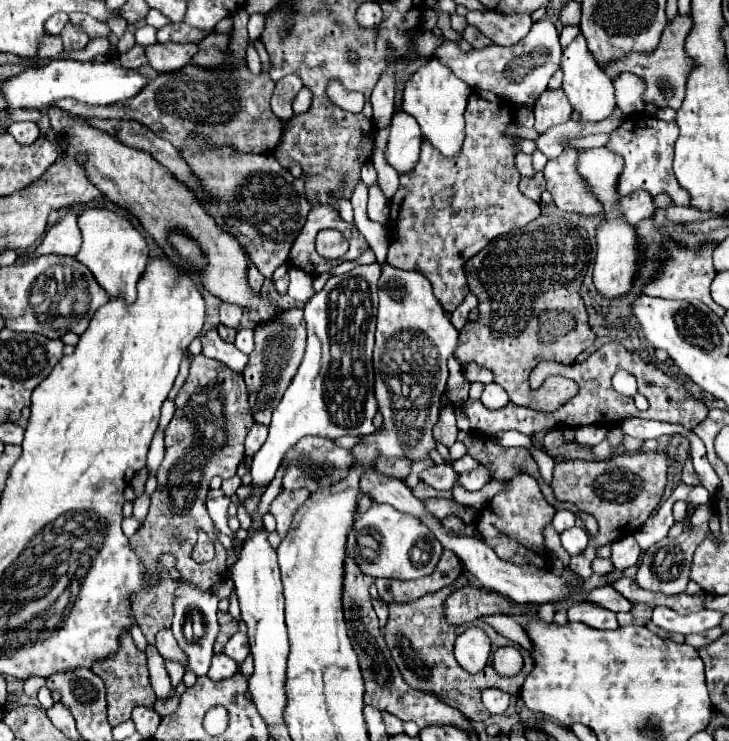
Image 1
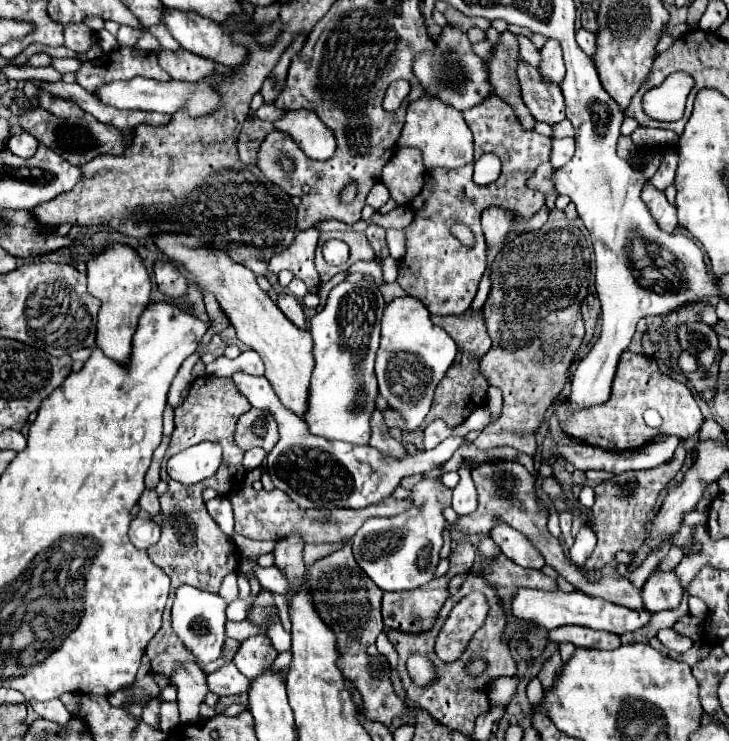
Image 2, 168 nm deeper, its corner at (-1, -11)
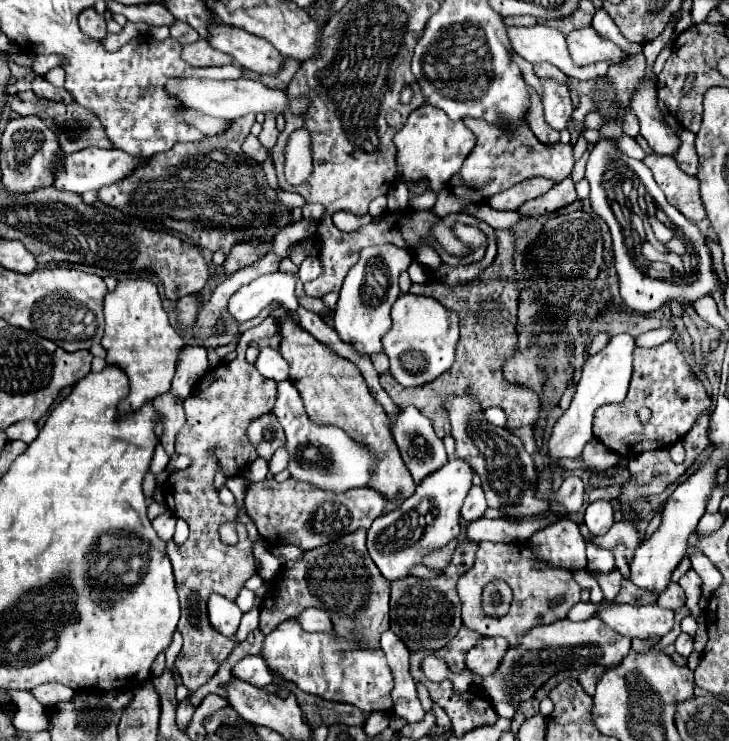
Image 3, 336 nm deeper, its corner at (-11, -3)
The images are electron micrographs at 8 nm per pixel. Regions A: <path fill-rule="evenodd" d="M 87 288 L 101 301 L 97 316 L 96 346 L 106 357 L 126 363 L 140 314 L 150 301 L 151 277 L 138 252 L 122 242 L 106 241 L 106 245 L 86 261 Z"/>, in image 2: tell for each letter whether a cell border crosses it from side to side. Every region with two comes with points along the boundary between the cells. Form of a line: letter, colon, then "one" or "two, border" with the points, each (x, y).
A: one

